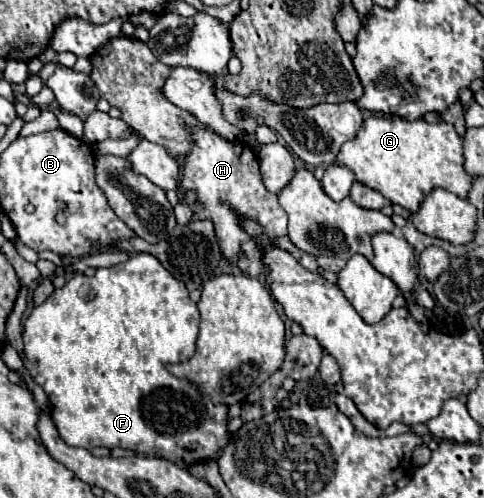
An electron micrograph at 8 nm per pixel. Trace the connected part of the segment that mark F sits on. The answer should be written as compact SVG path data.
M133 254L125 264L115 264L115 266L109 266L109 268L97 268L97 272L93 276L75 274L63 288L55 290L43 304L39 304L39 306L35 306L31 310L31 314L27 316L27 320L23 324L23 344L25 344L23 366L27 368L29 376L49 396L53 422L55 422L55 426L59 430L59 436L69 446L81 446L85 450L91 450L95 446L123 448L123 450L133 450L133 452L143 454L143 456L159 456L159 458L171 460L175 464L189 466L189 464L195 464L197 462L199 450L201 450L201 462L217 460L221 456L221 452L225 450L225 446L229 444L229 438L231 438L231 432L227 428L227 424L229 424L229 416L227 416L229 406L225 406L225 404L213 404L213 400L209 396L201 394L197 386L193 386L187 380L181 380L181 378L173 376L167 370L167 364L189 360L195 354L197 334L199 334L199 310L197 310L197 304L189 298L189 292L187 292L185 284L179 282L179 280L175 280L159 264L159 260L155 256L151 256L151 254Z

